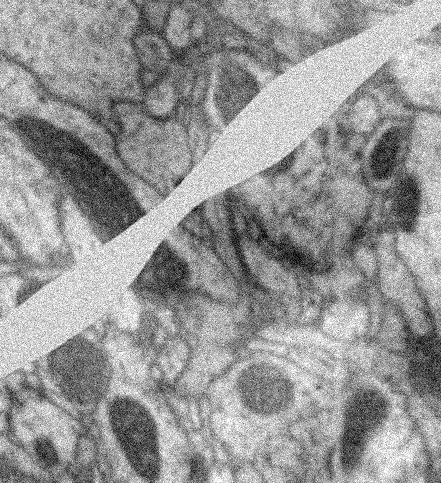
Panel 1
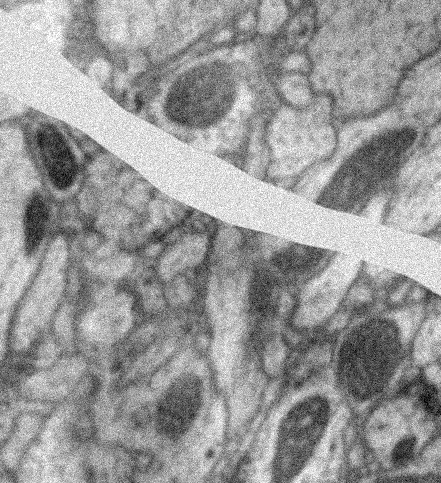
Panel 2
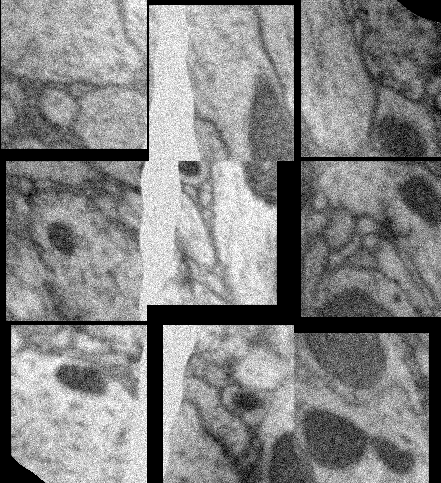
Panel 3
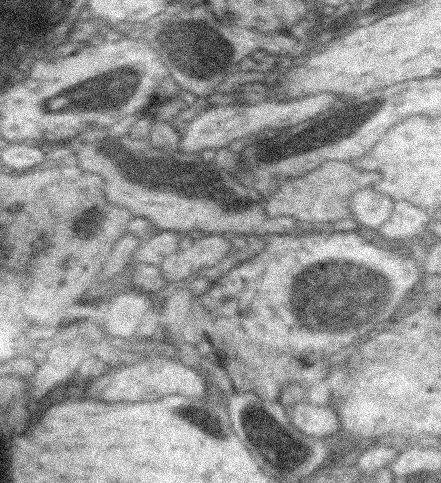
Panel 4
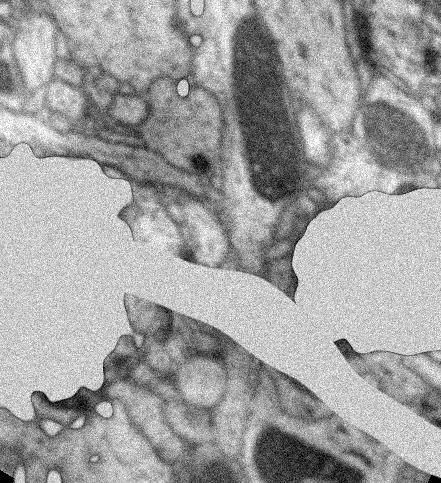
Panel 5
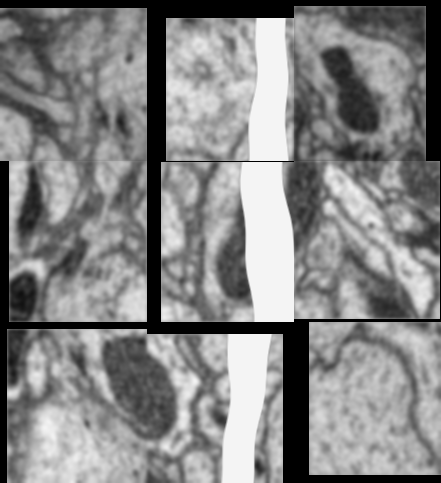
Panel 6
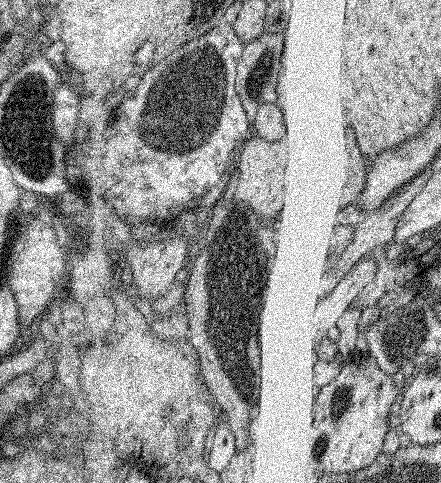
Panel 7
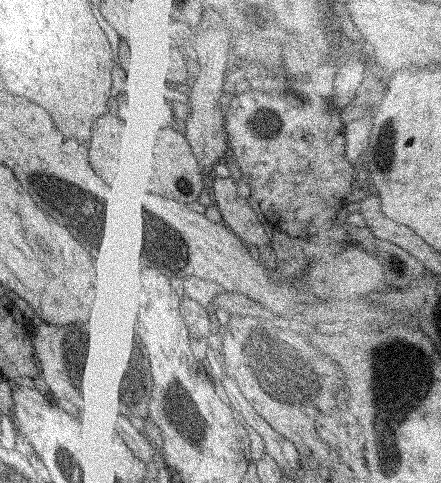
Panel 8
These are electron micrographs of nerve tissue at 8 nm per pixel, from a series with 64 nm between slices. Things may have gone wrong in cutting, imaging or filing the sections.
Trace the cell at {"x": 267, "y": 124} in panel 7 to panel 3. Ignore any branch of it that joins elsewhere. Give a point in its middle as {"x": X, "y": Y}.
{"x": 57, "y": 108}

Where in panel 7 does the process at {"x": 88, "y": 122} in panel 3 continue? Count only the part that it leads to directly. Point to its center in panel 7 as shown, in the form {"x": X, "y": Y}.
{"x": 270, "y": 175}

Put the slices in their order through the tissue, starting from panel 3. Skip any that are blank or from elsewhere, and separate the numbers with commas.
3, 8, 5, 1, 2, 4, 6, 7

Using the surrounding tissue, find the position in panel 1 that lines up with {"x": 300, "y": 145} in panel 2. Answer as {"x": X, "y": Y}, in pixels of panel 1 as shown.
{"x": 159, "y": 164}

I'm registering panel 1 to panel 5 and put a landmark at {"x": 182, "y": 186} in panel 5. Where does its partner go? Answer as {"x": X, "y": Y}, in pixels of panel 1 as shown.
{"x": 225, "y": 208}

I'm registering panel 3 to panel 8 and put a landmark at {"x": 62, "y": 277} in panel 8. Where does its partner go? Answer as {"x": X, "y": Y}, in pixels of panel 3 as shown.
{"x": 335, "y": 99}

